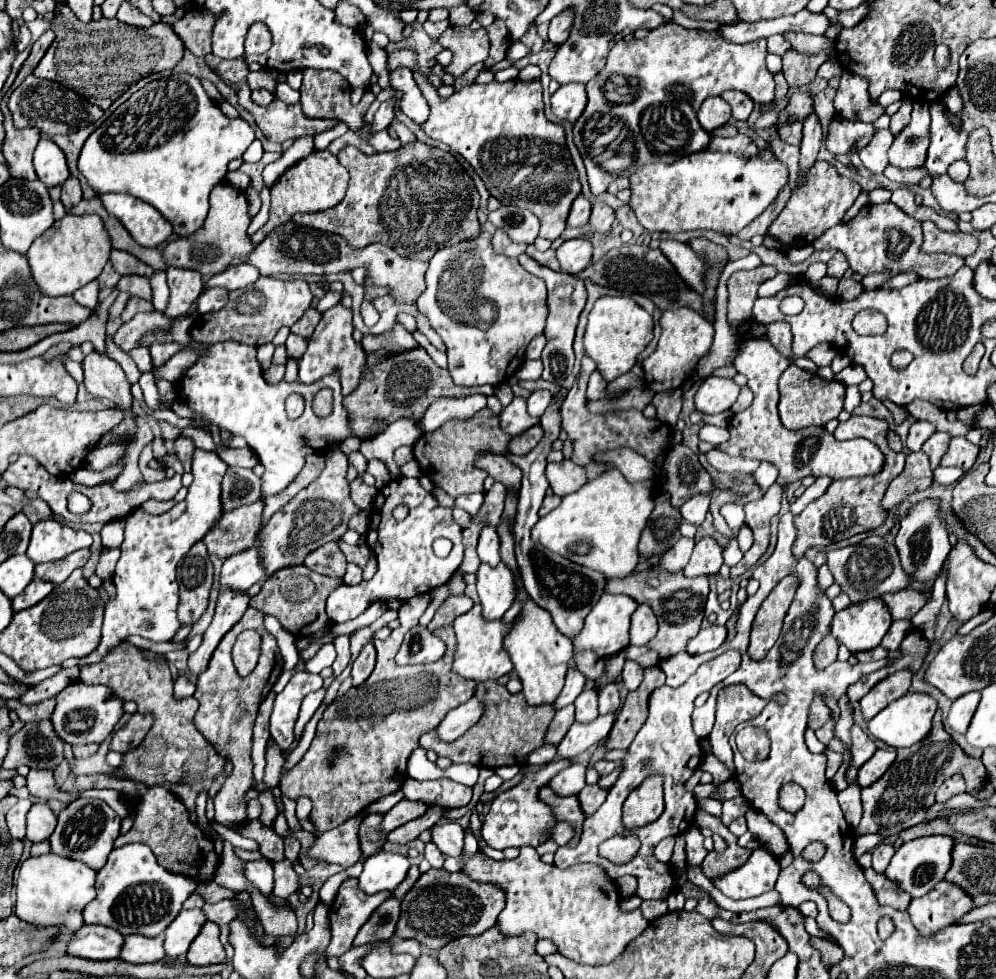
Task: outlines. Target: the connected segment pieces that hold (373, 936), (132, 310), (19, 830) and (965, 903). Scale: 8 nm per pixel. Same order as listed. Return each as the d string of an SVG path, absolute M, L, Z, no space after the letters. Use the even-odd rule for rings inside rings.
M393 896L387 898L387 902L383 902L379 906L379 910L375 910L375 914L371 914L371 918L365 922L363 930L359 930L353 946L389 940L395 932L397 920L399 920L399 912L401 912L399 906L401 906L401 902L397 898L393 898Z
M131 298L131 300L127 302L123 314L121 314L121 320L123 320L123 322L129 322L137 312L147 312L147 310L155 310L155 308L151 306L151 302L139 300L139 298Z
M19 800L9 812L7 812L7 826L13 838L23 840L25 838L25 816L31 808L29 800Z
M943 880L929 894L913 898L907 912L911 914L911 922L917 932L927 938L947 926L957 924L959 918L973 908L975 904L965 890Z

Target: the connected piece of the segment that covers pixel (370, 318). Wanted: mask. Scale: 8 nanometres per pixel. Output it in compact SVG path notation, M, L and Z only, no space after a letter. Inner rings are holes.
M371 302L361 304L361 316L363 316L363 322L367 326L373 326L377 322L377 318L379 318L379 314L377 314L377 310L375 310L375 306Z

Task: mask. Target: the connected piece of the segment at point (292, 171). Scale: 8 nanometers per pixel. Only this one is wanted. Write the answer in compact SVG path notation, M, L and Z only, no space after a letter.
M329 150L323 152L311 152L307 158L299 160L293 164L271 188L271 210L269 210L269 220L263 228L259 228L253 234L253 242L259 244L275 226L287 222L293 214L297 212L317 212L317 210L327 210L337 206L349 184L349 172L345 166L339 164L337 156L333 156Z

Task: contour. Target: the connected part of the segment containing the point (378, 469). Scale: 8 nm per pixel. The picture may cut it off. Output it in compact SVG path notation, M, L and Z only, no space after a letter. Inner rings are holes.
M371 460L369 466L367 466L367 472L369 474L375 474L375 486L377 488L383 488L391 478L389 478L389 472L387 472L387 466L383 462L377 462L377 460Z

